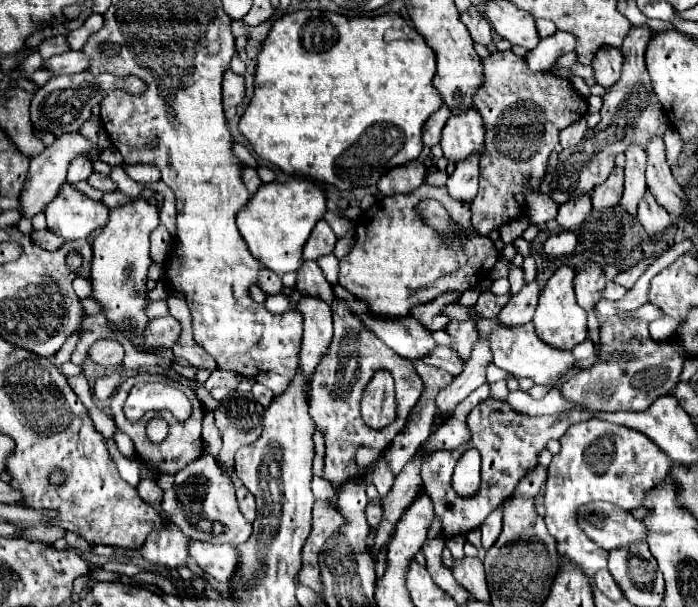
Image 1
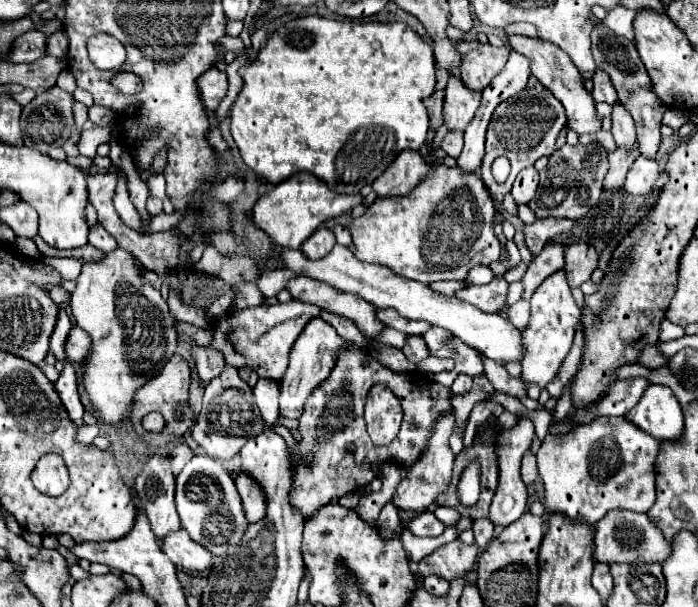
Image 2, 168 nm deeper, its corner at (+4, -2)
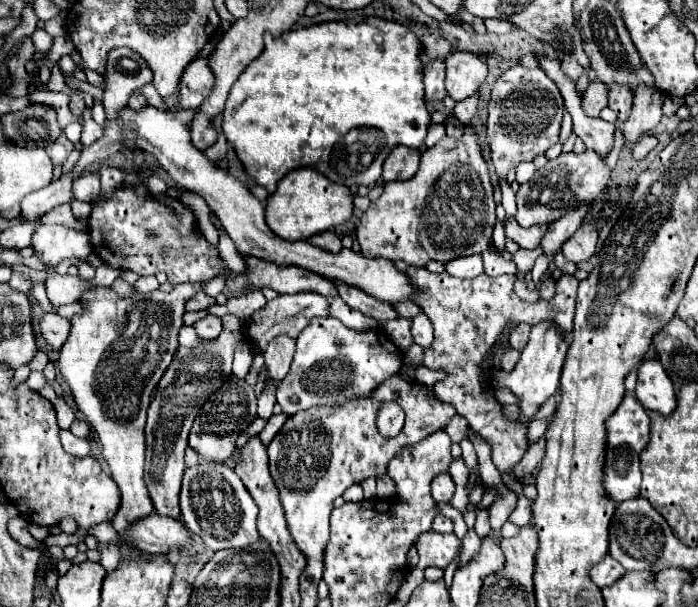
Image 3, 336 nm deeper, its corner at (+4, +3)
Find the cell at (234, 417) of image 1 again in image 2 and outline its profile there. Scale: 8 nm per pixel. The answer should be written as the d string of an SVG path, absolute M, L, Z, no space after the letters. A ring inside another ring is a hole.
M225 365L223 373L209 381L203 395L203 407L191 429L191 439L213 459L233 459L239 449L259 433L263 433L265 421L255 405L251 387L239 377L237 369Z

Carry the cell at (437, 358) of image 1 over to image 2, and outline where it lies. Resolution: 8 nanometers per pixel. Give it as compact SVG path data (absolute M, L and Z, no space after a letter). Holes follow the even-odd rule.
M409 335L403 349L405 357L411 361L411 363L419 363L421 359L429 357L429 351L427 351L427 345L423 341L423 337L417 337L417 335Z

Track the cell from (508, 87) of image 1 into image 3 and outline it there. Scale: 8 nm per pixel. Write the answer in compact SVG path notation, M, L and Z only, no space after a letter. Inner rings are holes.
M521 64L511 66L495 82L489 102L487 140L489 156L495 166L497 178L505 180L509 170L521 162L531 162L535 156L545 154L559 142L559 126L563 118L563 98L551 78L541 68L525 68Z

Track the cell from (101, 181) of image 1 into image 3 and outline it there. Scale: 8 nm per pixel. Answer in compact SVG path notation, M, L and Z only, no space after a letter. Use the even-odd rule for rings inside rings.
M87 170L79 176L79 180L75 180L75 198L77 200L93 200L97 196L99 190L99 174L93 170Z

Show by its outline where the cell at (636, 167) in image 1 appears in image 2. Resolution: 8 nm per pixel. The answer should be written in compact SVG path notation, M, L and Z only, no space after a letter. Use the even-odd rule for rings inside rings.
M615 103L613 105L613 137L615 137L615 143L617 147L623 147L623 149L631 149L633 143L635 143L635 123L633 123L633 117L631 113L627 113L627 109L621 105L621 103Z

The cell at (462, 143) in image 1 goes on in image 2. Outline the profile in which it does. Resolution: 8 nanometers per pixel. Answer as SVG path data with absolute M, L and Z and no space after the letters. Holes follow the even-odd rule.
M459 75L449 77L443 105L443 117L449 129L463 131L473 119L479 103L481 103L481 91L467 89L467 85L463 85L463 79Z

